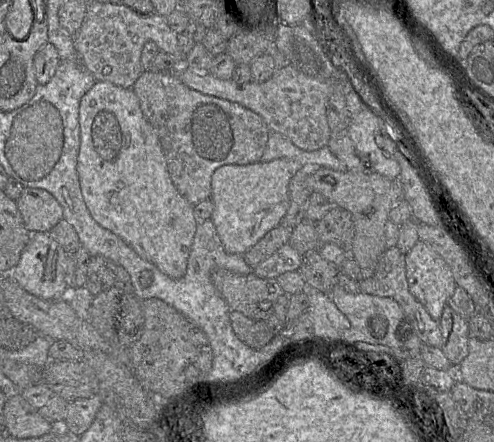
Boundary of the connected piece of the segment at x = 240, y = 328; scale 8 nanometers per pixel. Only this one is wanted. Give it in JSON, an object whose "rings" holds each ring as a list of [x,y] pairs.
{"rings":[[[234,310],[229,312],[229,318],[234,333],[251,348],[260,349],[275,336],[265,320],[251,319]]]}

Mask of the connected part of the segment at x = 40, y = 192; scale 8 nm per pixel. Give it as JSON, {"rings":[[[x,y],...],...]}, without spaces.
{"rings":[[[25,187],[16,203],[30,233],[49,232],[63,219],[63,208],[45,189]]]}

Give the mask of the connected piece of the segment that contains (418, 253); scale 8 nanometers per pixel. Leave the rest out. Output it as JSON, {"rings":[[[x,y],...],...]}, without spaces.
{"rings":[[[419,240],[406,254],[406,271],[410,291],[439,321],[457,287],[451,268],[438,252]]]}

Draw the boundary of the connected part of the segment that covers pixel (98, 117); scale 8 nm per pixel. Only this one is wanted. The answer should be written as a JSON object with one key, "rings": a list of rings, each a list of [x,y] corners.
{"rings":[[[99,81],[83,95],[79,105],[80,148],[77,158],[77,173],[85,204],[92,218],[103,228],[125,241],[141,258],[153,263],[162,273],[173,279],[182,278],[187,270],[189,252],[198,224],[193,206],[178,192],[167,171],[166,158],[153,125],[146,119],[140,101],[132,88],[124,88],[109,81]]]}

